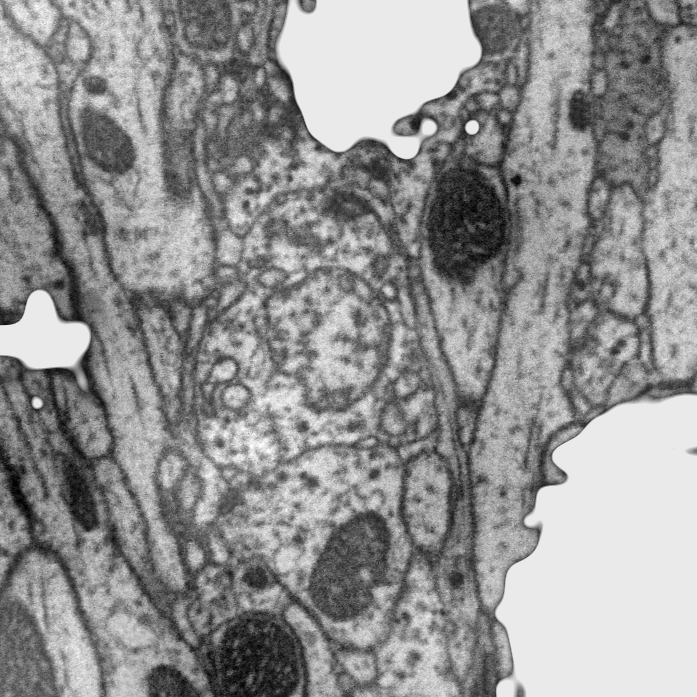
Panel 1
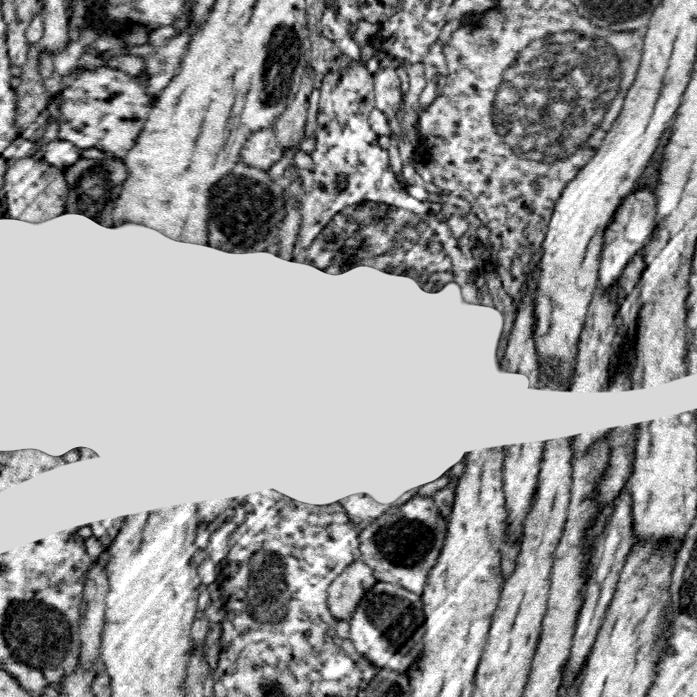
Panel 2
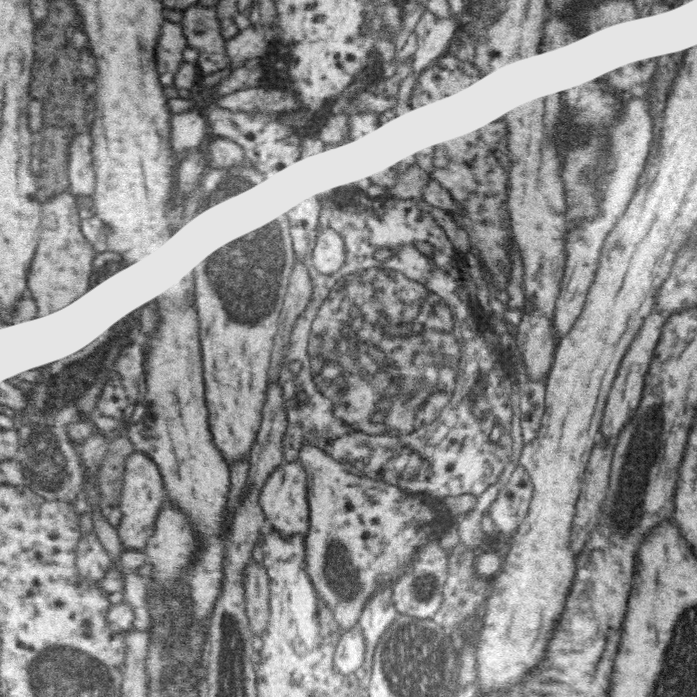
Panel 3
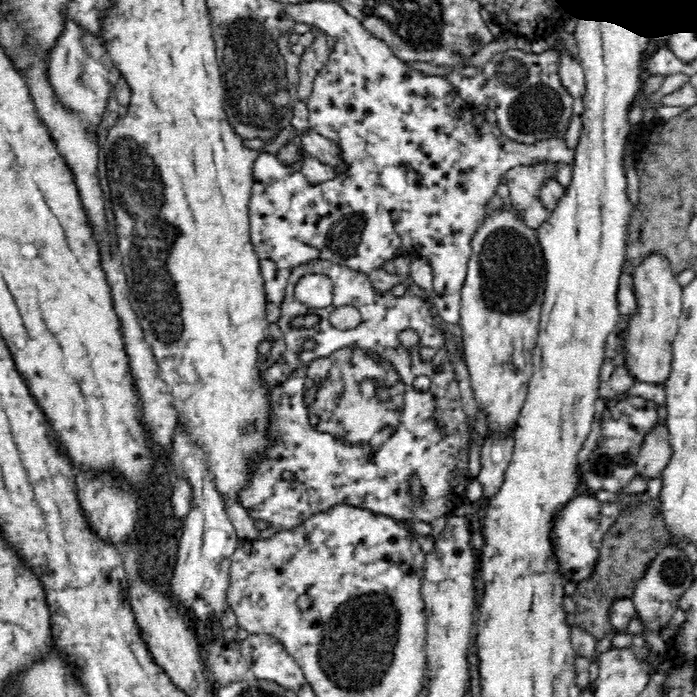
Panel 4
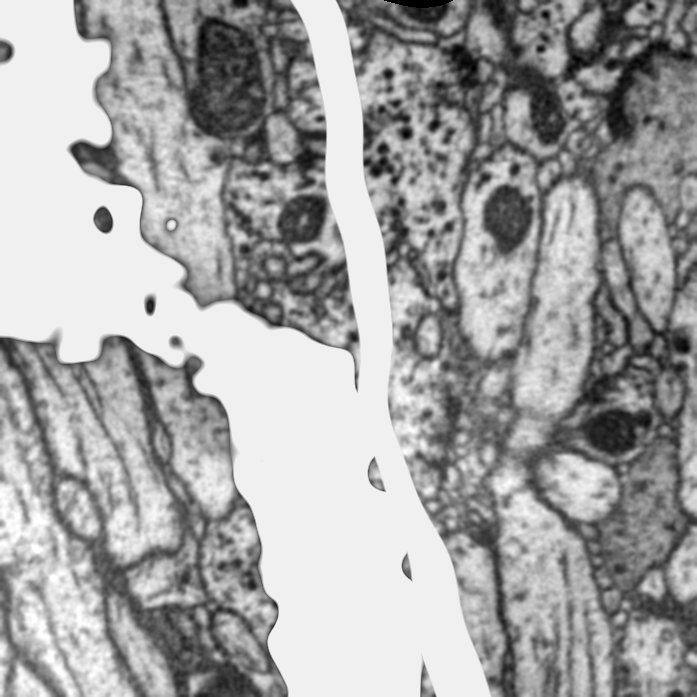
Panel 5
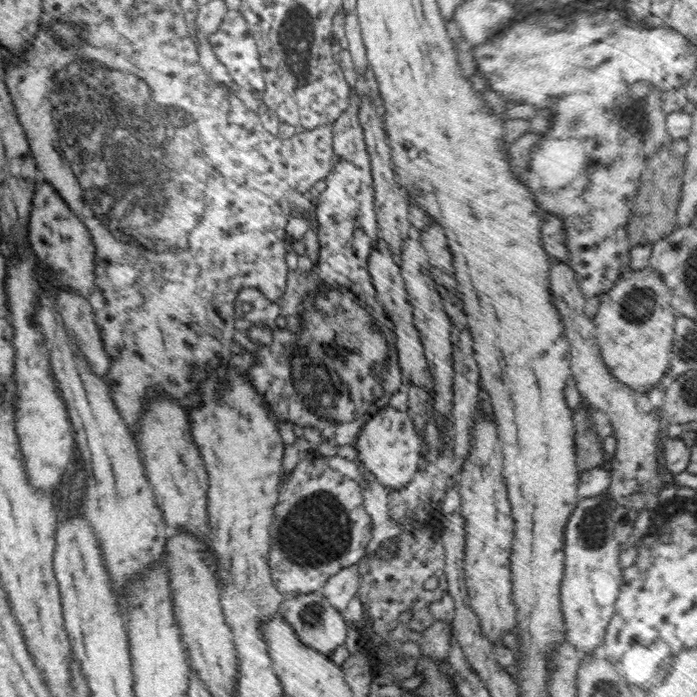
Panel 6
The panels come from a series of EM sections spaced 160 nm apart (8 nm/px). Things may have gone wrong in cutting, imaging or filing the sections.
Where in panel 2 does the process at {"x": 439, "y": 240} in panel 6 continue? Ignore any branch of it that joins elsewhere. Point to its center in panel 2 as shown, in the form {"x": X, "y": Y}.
{"x": 263, "y": 150}

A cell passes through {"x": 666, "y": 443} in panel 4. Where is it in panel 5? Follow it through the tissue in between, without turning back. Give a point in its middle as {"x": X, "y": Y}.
{"x": 670, "y": 390}

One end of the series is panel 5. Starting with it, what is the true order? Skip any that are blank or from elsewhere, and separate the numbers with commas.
5, 4, 1, 3, 2, 6

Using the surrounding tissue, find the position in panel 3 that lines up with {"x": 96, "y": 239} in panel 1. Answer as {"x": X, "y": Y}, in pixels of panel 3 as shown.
{"x": 616, "y": 255}

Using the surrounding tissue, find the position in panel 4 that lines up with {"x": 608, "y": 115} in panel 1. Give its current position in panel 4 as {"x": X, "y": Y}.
{"x": 650, "y": 198}

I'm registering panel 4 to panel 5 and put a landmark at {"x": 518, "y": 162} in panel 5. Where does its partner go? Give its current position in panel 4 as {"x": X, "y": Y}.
{"x": 521, "y": 204}

